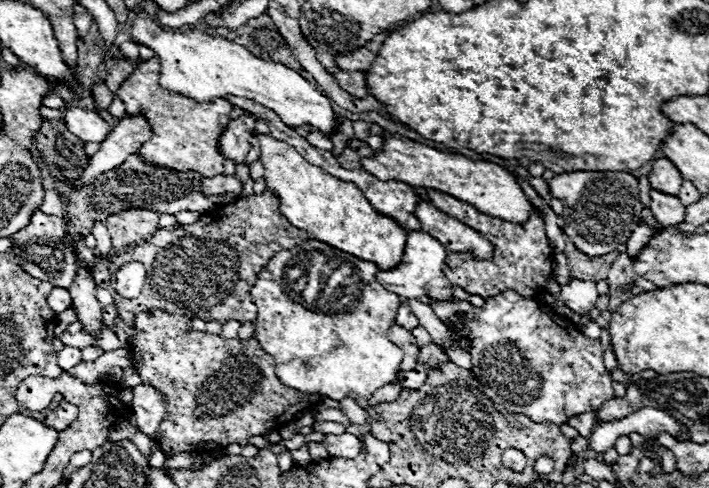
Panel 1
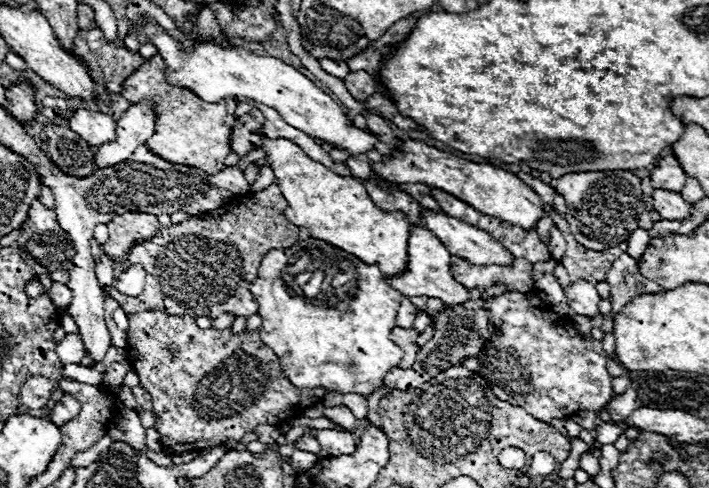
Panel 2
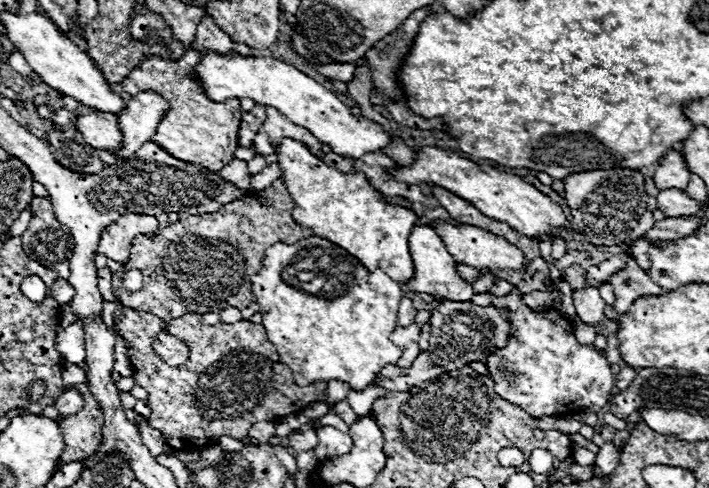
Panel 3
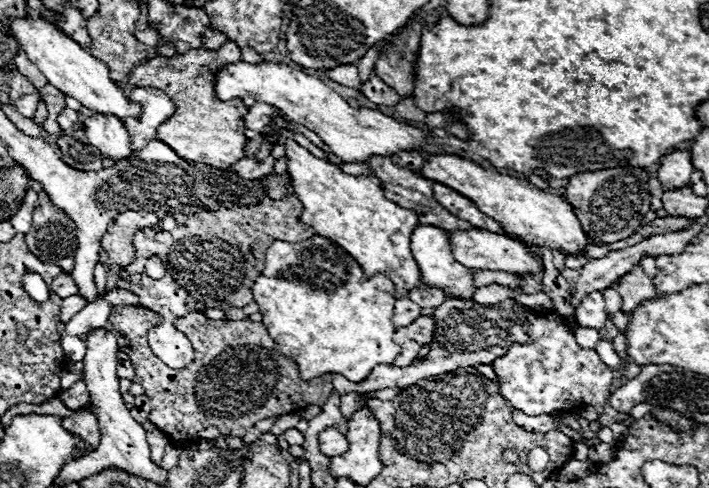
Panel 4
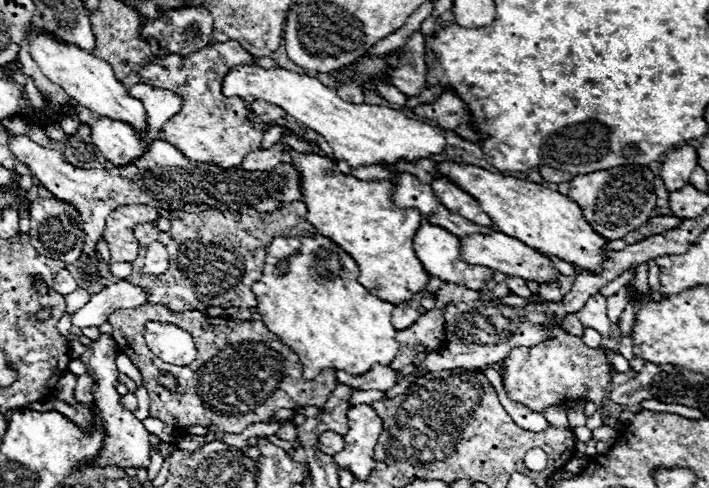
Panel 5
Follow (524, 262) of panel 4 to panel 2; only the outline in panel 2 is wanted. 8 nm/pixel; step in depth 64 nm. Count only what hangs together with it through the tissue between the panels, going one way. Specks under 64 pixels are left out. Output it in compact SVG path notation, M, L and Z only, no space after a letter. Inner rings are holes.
M424 212L422 226L436 234L452 256L466 258L474 264L514 264L514 256L490 234L446 214Z

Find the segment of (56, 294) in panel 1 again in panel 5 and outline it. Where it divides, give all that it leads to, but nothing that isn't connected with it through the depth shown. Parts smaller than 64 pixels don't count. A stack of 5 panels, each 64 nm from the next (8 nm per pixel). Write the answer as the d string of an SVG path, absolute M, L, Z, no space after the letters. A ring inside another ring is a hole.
M64 268L62 272L58 272L58 276L54 278L54 290L56 292L60 292L60 294L70 294L70 292L74 292L78 288L78 282L74 280L74 276Z

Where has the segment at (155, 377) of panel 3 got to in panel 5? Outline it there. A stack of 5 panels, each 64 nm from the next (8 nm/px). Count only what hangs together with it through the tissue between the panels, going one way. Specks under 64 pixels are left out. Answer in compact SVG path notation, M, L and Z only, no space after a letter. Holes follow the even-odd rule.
M148 302L134 310L116 310L110 314L108 322L114 332L112 338L118 344L118 352L126 354L142 374L142 382L150 396L150 416L160 418L172 428L186 428L192 424L208 426L214 424L218 430L228 434L242 434L248 424L266 422L280 408L306 408L318 406L324 408L326 400L338 386L336 370L322 370L318 378L302 378L302 364L298 354L286 348L276 334L270 334L264 322L248 320L228 320L228 318L210 318L200 310L170 312L162 304ZM148 320L172 322L194 336L198 358L188 366L170 366L160 362L144 342L144 324ZM158 372L172 372L180 384L178 392L168 392L158 386ZM208 404L220 412L208 412Z

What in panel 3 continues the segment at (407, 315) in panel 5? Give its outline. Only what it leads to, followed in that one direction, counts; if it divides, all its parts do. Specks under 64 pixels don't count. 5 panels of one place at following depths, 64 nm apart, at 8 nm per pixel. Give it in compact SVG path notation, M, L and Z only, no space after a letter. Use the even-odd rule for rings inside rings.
M402 298L400 306L398 306L398 316L396 316L396 322L398 326L408 326L412 324L416 317L416 309L413 307L410 298Z

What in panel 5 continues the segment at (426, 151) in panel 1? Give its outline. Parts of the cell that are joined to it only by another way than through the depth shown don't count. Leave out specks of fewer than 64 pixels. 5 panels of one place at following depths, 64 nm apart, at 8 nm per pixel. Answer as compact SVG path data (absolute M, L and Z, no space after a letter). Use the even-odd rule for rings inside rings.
M438 162L438 172L472 194L500 232L520 238L526 246L566 260L580 270L590 270L592 274L598 274L598 270L602 270L608 258L608 254L604 254L608 240L592 230L592 226L582 216L582 208L568 196L534 182L494 174L470 164L462 166L454 162Z

